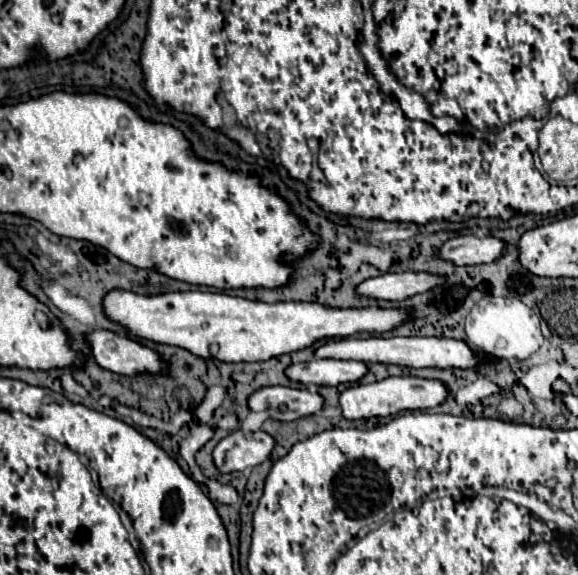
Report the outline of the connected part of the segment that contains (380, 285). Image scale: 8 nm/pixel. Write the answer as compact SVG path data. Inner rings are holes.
M400 272L400 274L382 274L376 278L368 278L356 286L356 294L360 298L402 302L416 294L422 294L438 284L444 284L444 276L434 276L426 272Z

